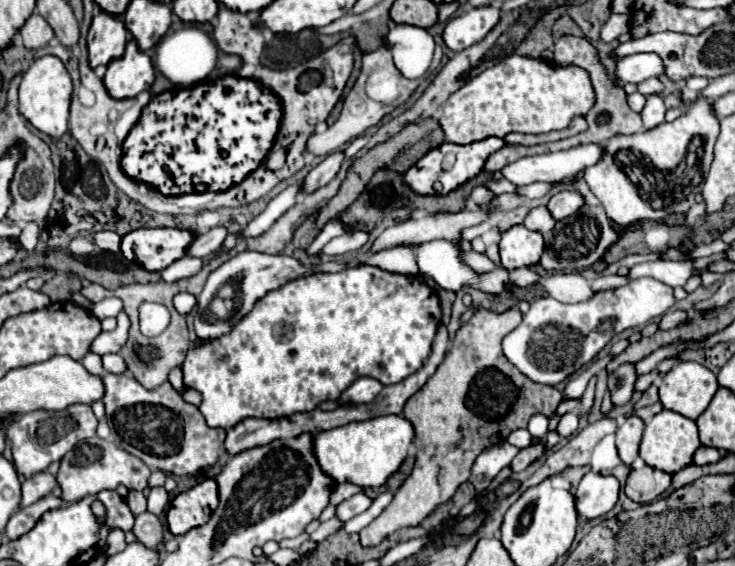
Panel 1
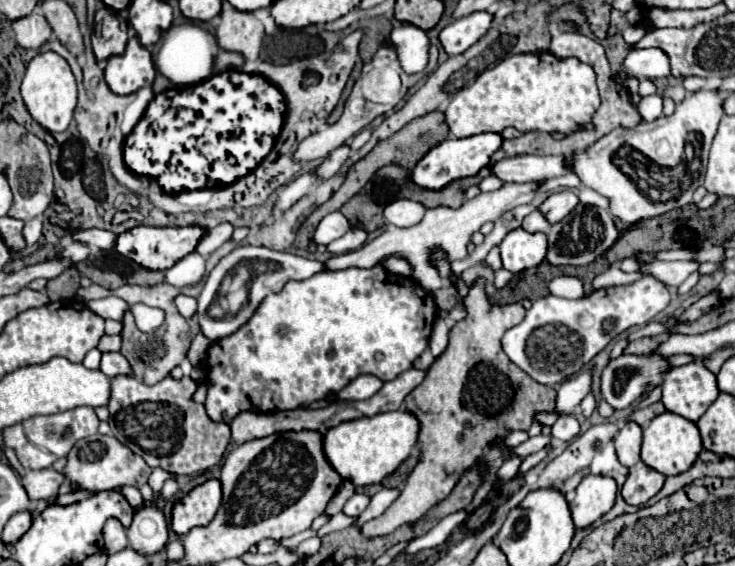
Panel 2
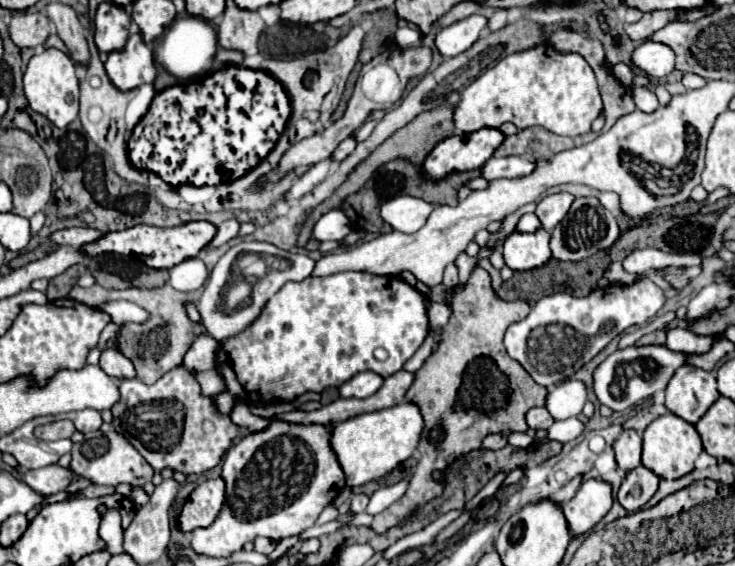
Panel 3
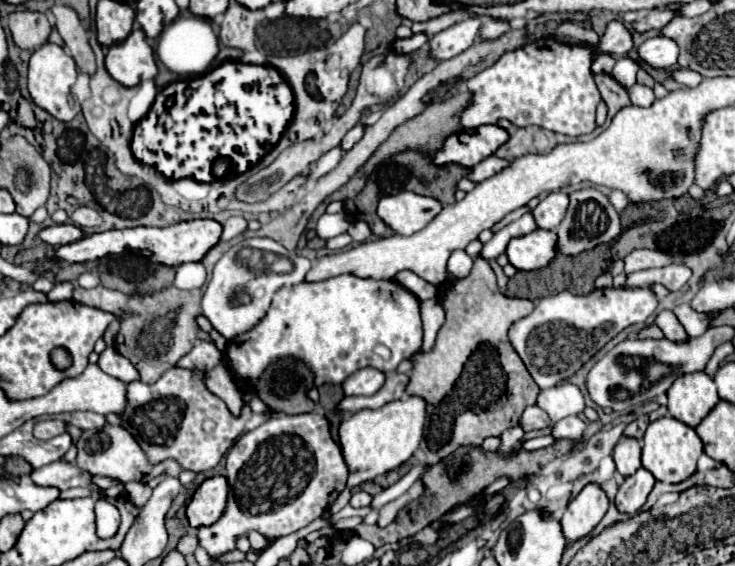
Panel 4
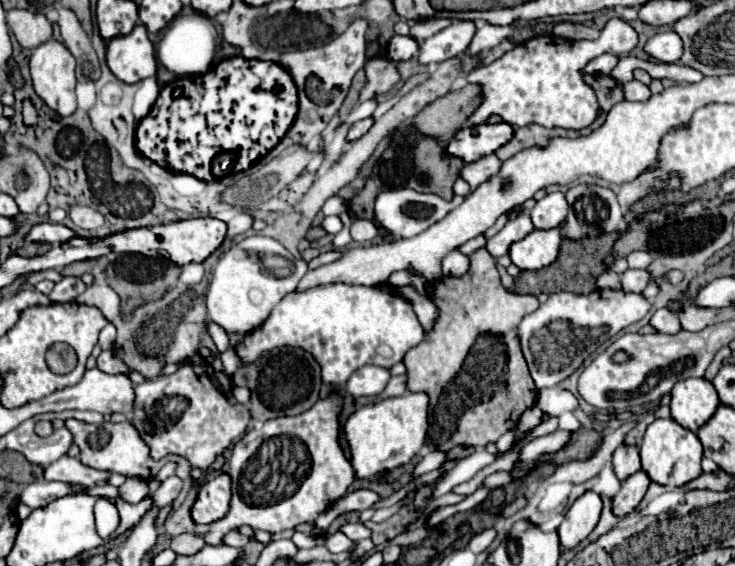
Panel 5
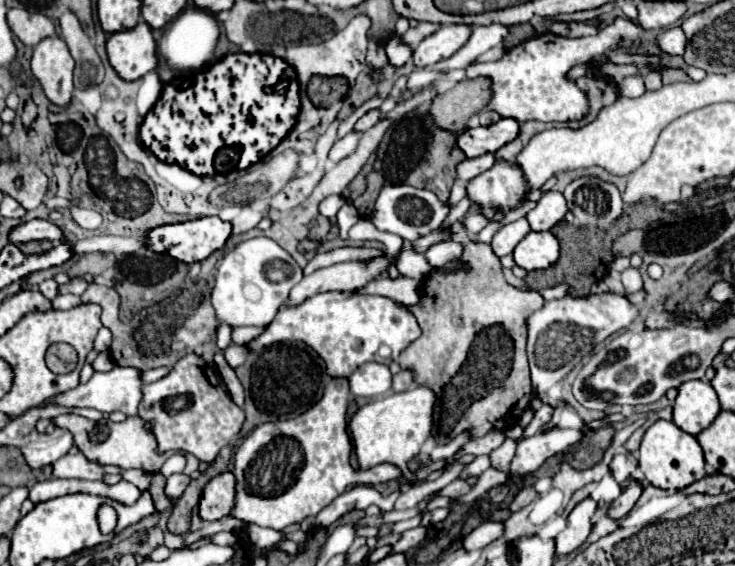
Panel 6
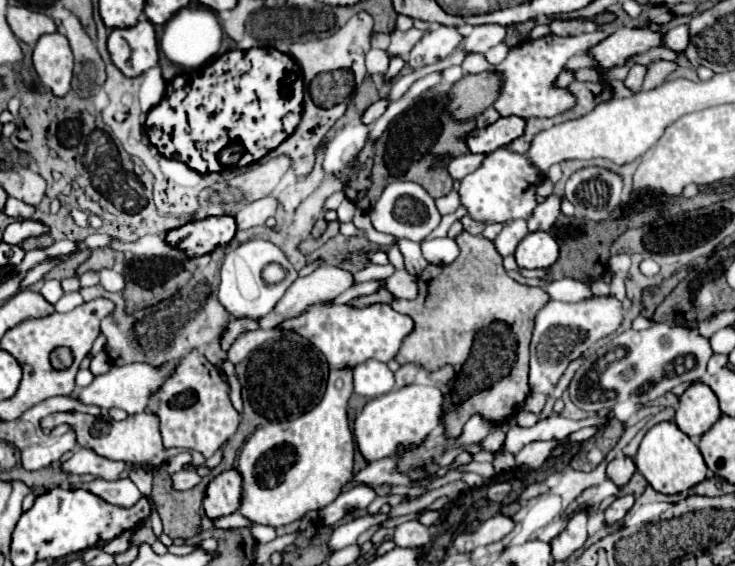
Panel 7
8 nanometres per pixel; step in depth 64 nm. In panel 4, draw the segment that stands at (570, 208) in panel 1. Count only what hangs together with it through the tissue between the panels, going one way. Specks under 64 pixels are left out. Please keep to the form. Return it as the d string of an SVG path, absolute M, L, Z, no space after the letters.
M550 192L532 210L532 216L534 216L534 220L536 220L536 224L540 228L554 230L560 224L560 220L564 218L566 208L568 208L568 194L564 194L564 192Z

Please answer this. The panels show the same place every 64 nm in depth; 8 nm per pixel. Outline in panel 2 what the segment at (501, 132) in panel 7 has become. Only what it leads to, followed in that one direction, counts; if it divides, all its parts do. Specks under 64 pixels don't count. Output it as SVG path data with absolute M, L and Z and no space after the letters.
M482 132L482 134L476 134L476 136L468 136L464 140L448 138L448 140L440 142L436 148L432 148L416 164L416 168L412 170L412 180L422 188L440 190L456 178L466 178L466 176L478 174L480 168L490 164L490 156L500 148L500 144L502 144L502 136L496 134L496 132Z

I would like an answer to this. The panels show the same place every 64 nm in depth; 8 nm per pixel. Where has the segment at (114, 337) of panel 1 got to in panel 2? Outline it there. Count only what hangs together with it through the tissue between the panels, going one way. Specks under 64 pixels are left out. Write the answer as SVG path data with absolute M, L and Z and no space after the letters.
M102 336L100 344L98 344L98 350L100 352L118 352L120 350L120 336Z

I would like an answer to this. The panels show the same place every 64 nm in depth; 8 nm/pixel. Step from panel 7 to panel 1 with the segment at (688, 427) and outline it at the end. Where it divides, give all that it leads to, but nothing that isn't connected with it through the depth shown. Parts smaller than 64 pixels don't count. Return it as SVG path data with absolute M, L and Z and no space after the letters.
M680 362L662 376L660 402L666 410L696 420L718 390L714 372L698 362Z

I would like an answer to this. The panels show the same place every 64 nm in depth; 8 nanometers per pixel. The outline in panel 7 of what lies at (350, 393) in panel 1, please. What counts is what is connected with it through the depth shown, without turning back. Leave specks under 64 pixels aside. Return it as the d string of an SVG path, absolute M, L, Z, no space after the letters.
M366 360L354 368L354 392L366 398L376 398L394 390L392 370L378 360Z

